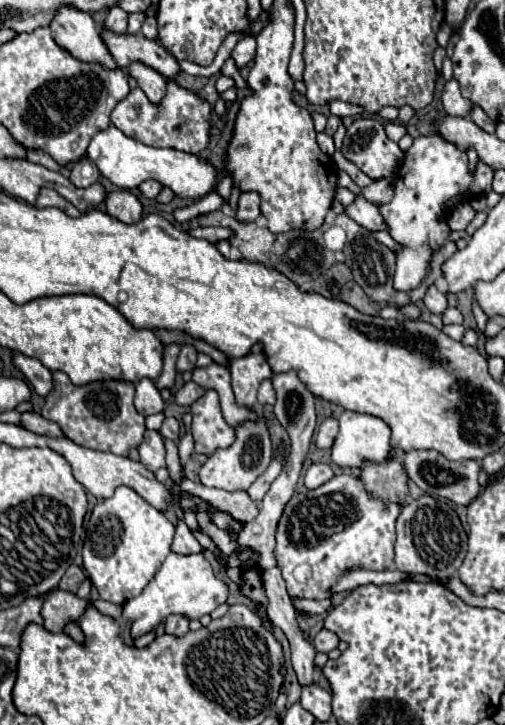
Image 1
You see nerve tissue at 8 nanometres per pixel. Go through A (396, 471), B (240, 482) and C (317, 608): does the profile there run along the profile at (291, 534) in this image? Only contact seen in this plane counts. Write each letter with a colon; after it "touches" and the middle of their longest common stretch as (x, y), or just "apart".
A: touches (377, 495)
B: apart
C: touches (310, 598)

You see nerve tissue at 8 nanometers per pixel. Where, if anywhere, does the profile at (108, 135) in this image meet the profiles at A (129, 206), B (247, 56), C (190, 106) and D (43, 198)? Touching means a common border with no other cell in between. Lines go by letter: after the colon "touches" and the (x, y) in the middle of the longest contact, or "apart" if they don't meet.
A: touches (123, 188)
B: apart
C: touches (151, 145)
D: apart

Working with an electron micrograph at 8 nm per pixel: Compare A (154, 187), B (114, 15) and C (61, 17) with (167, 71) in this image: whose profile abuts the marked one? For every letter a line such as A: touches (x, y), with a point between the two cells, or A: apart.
A: apart
B: touches (113, 30)
C: touches (106, 47)

